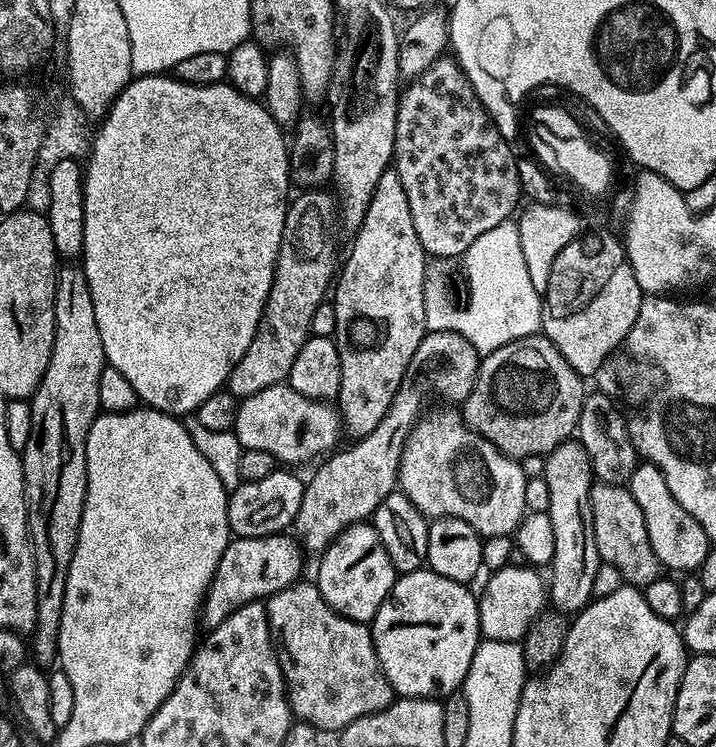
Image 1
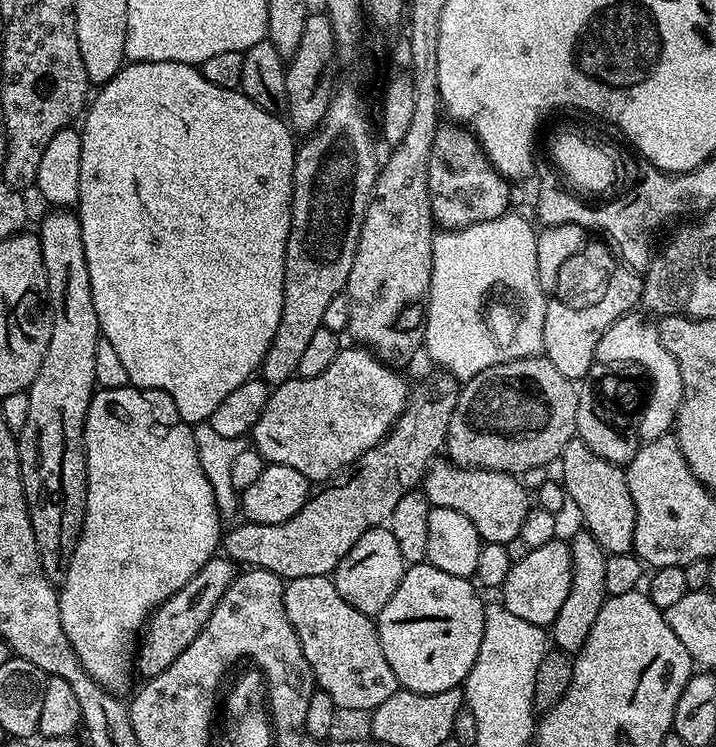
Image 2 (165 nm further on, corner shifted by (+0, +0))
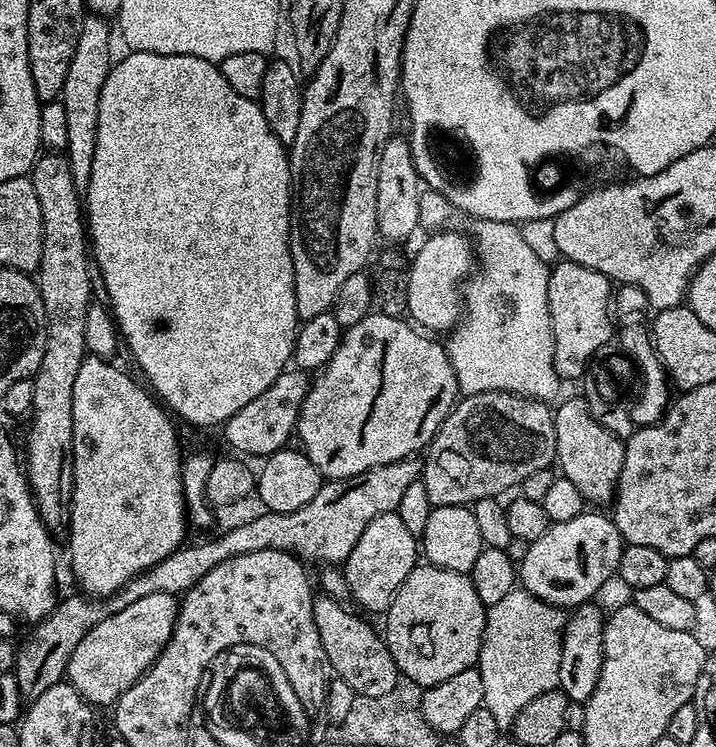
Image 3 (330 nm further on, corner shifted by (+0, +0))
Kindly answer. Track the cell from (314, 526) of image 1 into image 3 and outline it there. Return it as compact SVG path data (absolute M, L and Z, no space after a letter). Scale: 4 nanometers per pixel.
M409 458L386 466L374 466L362 474L354 474L345 480L328 480L321 483L318 494L314 494L314 498L310 498L310 502L306 502L306 506L302 506L297 512L265 511L264 516L256 516L253 520L244 520L241 524L226 529L221 536L216 536L213 540L208 540L202 544L190 545L191 543L189 543L183 545L170 553L162 562L156 563L155 566L135 576L134 579L131 579L130 582L124 584L109 596L90 597L86 594L75 594L76 596L70 596L66 599L63 597L53 608L52 613L33 627L36 629L21 642L20 648L18 644L15 649L14 675L18 682L21 701L37 700L45 690L50 690L50 686L59 684L65 679L68 660L74 654L74 646L78 646L78 642L82 642L82 638L86 638L86 634L90 630L94 630L94 626L98 626L98 622L110 618L110 614L118 614L118 610L126 610L126 606L138 602L140 598L146 598L149 594L183 595L193 588L199 580L206 578L206 574L210 574L210 570L214 570L214 566L218 566L230 558L238 558L238 554L254 554L254 550L273 548L274 550L295 553L304 562L321 560L319 563L324 566L343 565L350 554L350 550L354 550L354 542L358 542L358 538L362 538L362 530L366 530L366 526L370 526L370 522L374 518L378 518L387 512L395 512L398 501L401 500L404 492L410 487L410 482L421 479L421 476L421 461L416 458Z

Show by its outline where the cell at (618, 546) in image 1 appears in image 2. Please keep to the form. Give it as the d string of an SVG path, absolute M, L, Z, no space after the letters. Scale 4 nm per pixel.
M579 438L566 442L560 452L558 467L571 507L580 511L580 516L584 519L583 527L600 543L605 553L632 552L636 511L634 498L630 498L625 469L621 465L606 462L606 458L598 458L598 454L594 454L594 450L590 450L590 446L586 446L586 442Z

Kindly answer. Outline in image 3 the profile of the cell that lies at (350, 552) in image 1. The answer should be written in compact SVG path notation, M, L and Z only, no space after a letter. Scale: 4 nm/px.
M387 512L374 518L370 526L362 530L362 538L354 542L354 550L350 550L347 560L342 565L342 571L348 583L349 597L353 601L356 599L365 608L365 613L384 614L394 602L397 590L417 566L417 537L412 536L410 530L406 530L406 525L402 523L402 518L398 518L396 512Z

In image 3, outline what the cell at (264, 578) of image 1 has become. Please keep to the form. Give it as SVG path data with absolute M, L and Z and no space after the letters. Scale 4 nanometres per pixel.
M156 593L138 599L138 602L126 606L126 610L118 610L118 614L110 614L110 618L98 622L98 626L94 626L78 646L74 646L74 654L68 660L67 683L72 684L74 690L78 690L78 694L93 706L115 705L122 694L126 694L126 690L146 674L166 642L170 642L177 611L175 595Z

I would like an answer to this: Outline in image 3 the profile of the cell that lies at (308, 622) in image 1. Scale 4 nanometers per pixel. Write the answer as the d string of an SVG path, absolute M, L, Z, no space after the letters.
M320 594L314 599L314 622L318 626L318 634L322 638L324 653L333 673L346 680L355 695L365 697L381 697L401 678L400 669L396 667L394 658L388 649L388 641L380 636L363 620L363 615L355 616L350 609L344 608L341 601Z

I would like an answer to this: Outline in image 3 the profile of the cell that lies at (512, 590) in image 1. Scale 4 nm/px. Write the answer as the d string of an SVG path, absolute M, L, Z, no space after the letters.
M585 510L582 514L578 514L578 518L570 518L570 522L558 522L557 524L549 523L546 534L542 534L542 538L531 541L531 543L529 543L527 547L525 547L528 549L525 550L524 557L519 557L519 587L523 589L523 591L529 592L529 594L531 594L531 596L533 596L534 598L538 598L539 600L541 600L542 602L546 602L547 604L552 604L553 606L561 610L571 610L578 607L580 604L589 603L589 601L591 601L593 597L595 597L592 595L594 595L595 592L598 591L599 588L607 582L608 576L615 577L617 575L616 567L618 566L618 562L620 561L622 550L626 547L623 538L620 536L620 531L618 530L615 519L613 519L611 515L603 516L603 514L600 512L603 511Z

